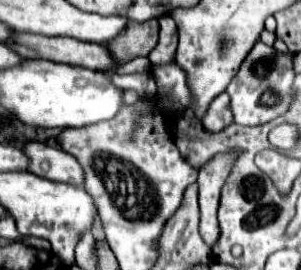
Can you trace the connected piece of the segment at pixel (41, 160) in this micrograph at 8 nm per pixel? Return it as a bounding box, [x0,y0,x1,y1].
[24,141,84,185]

